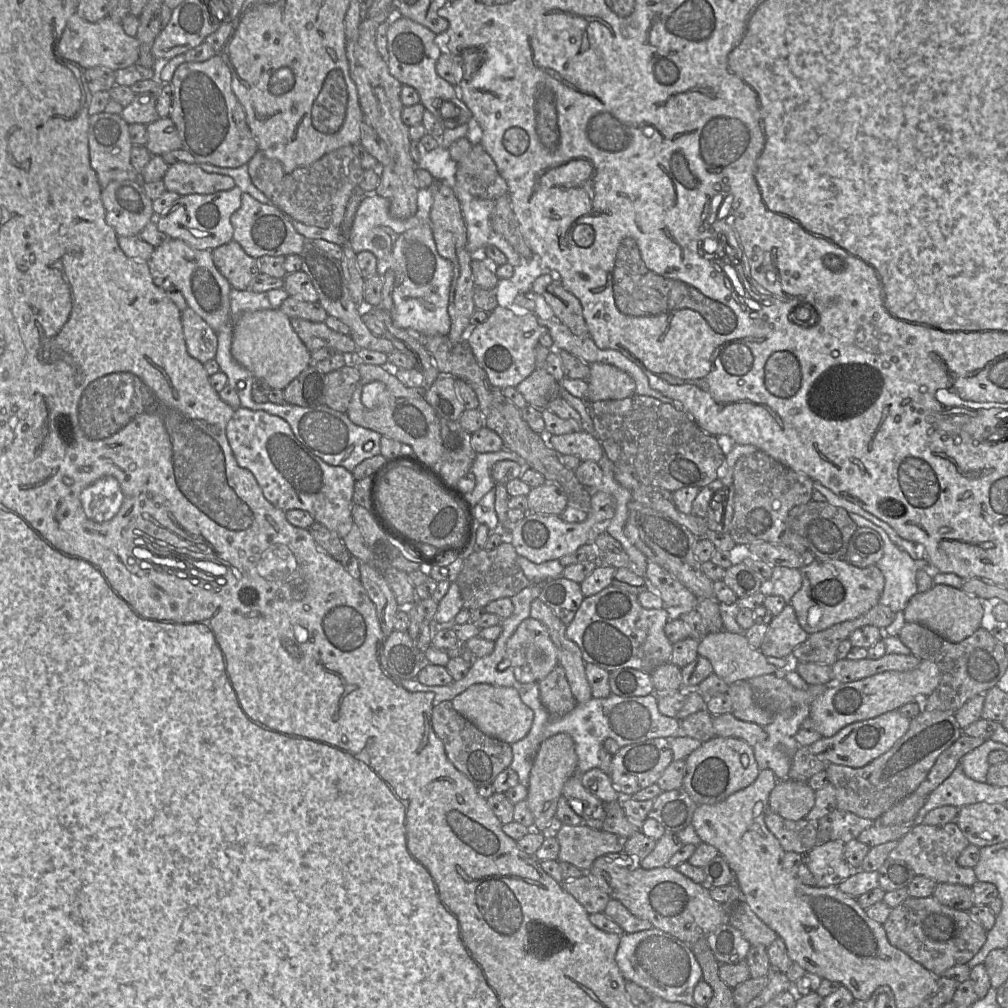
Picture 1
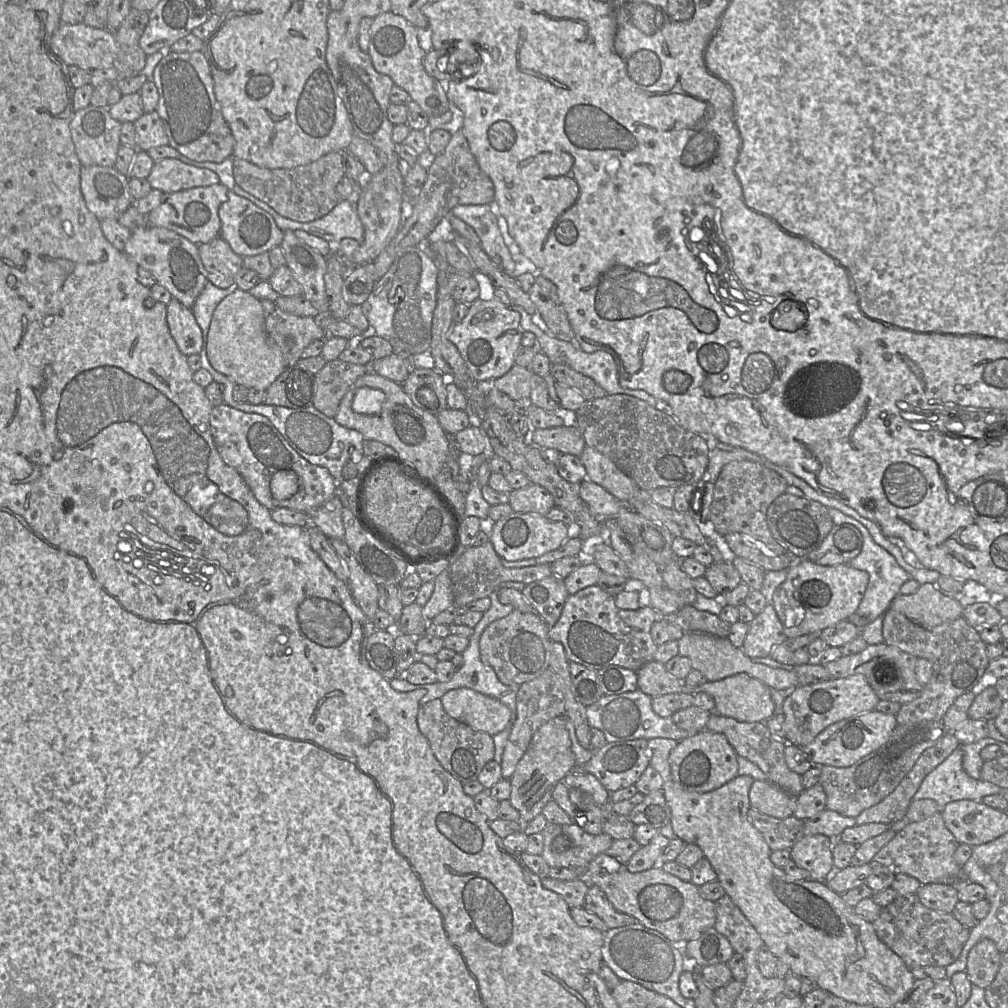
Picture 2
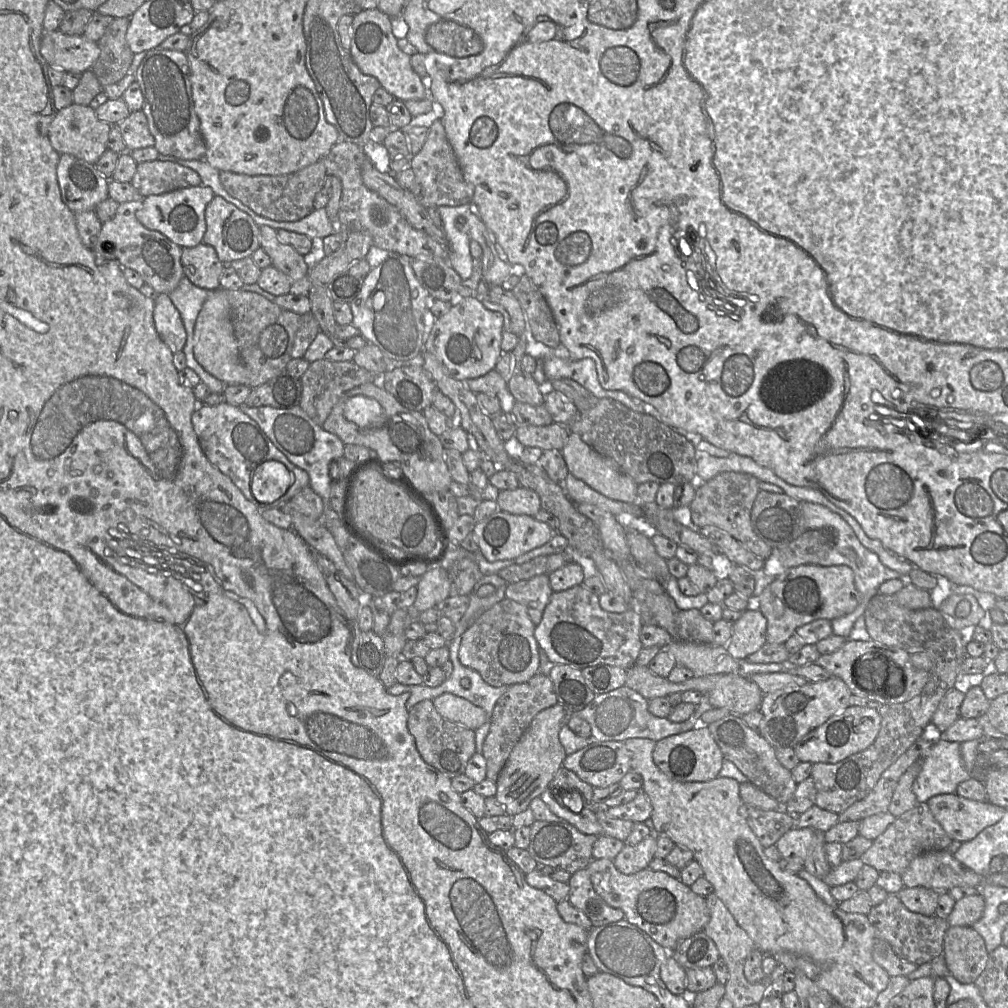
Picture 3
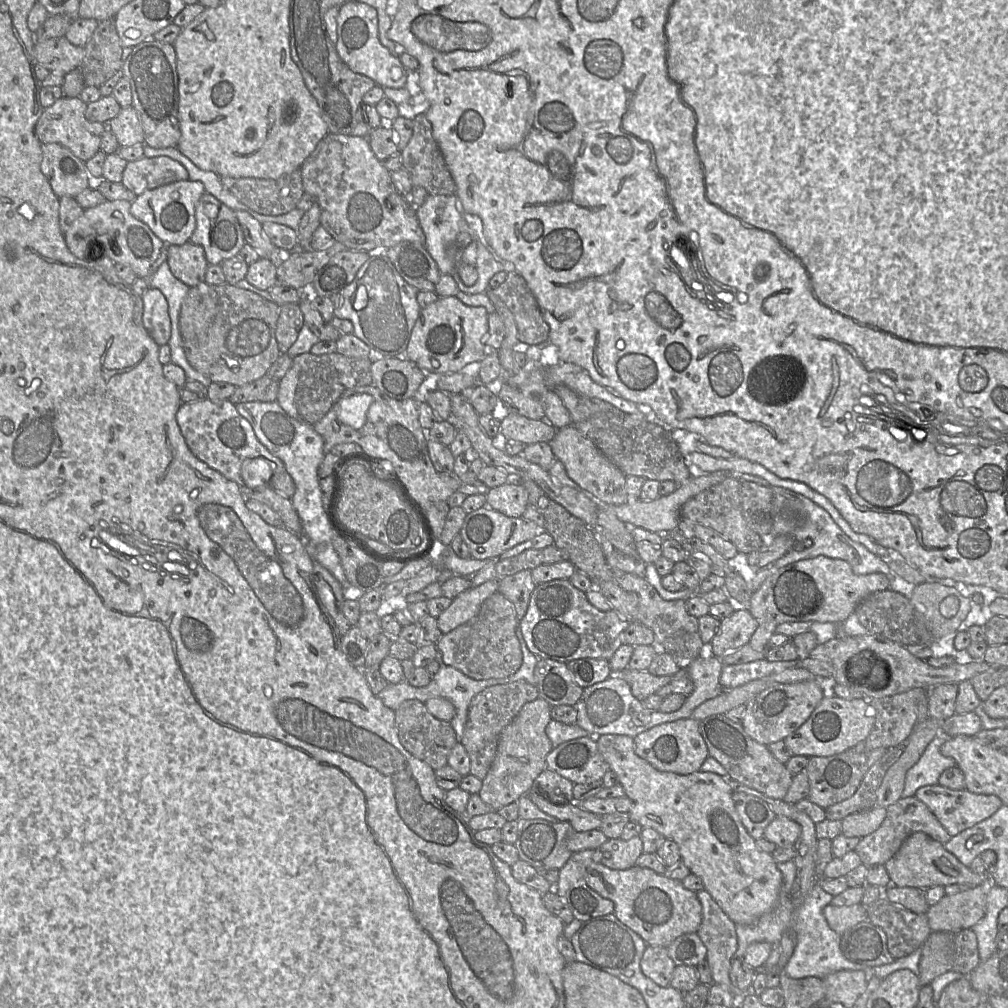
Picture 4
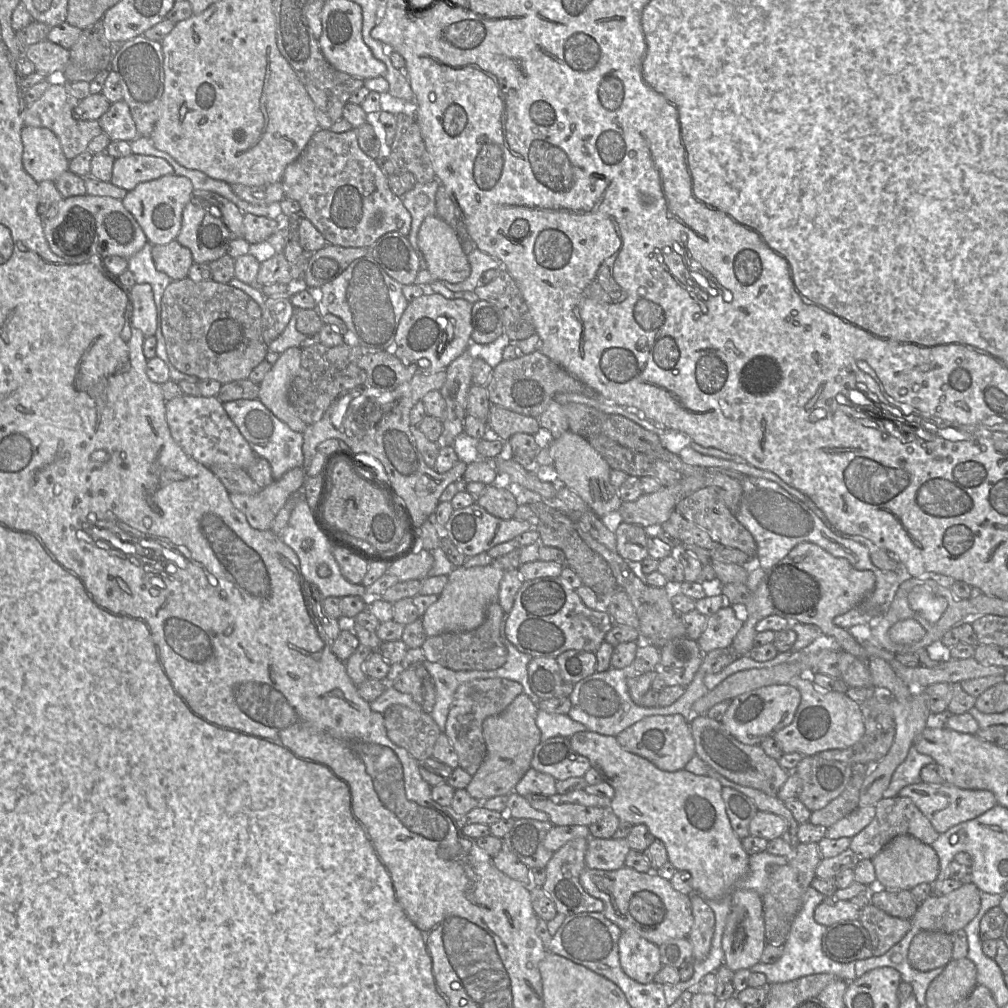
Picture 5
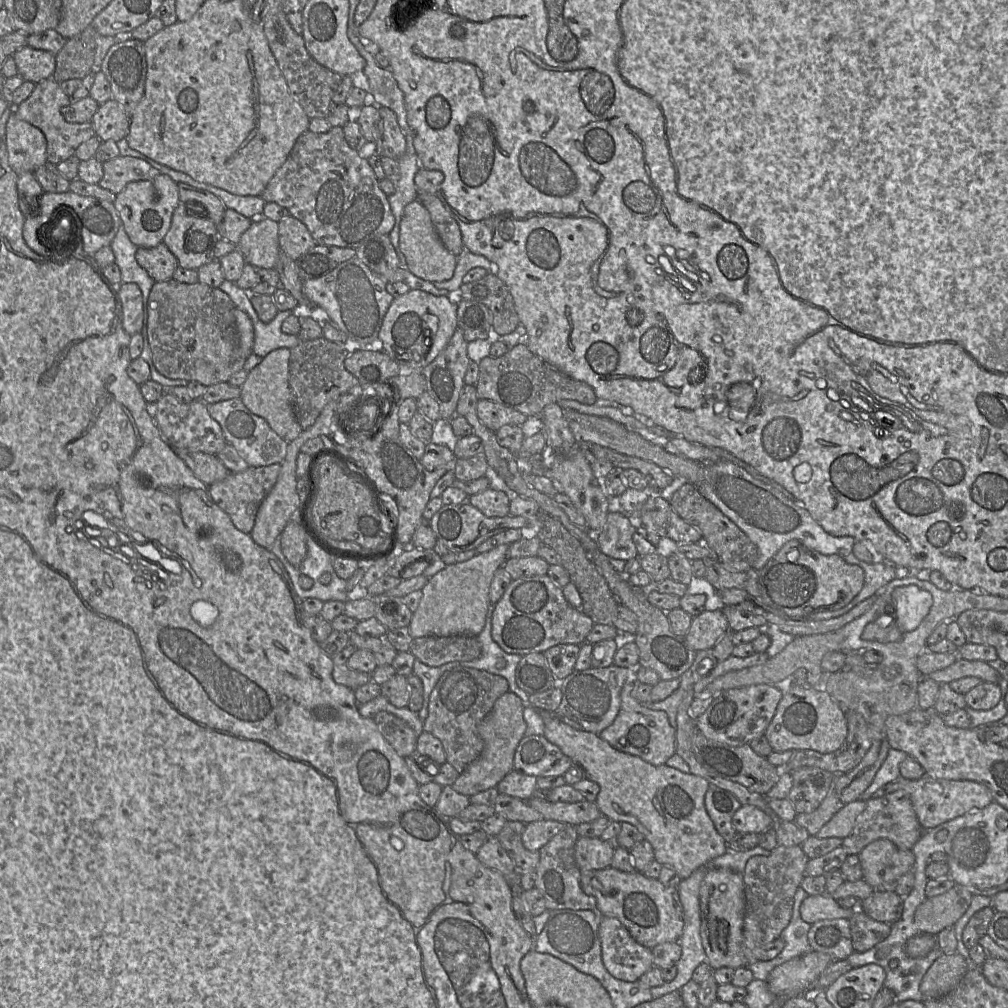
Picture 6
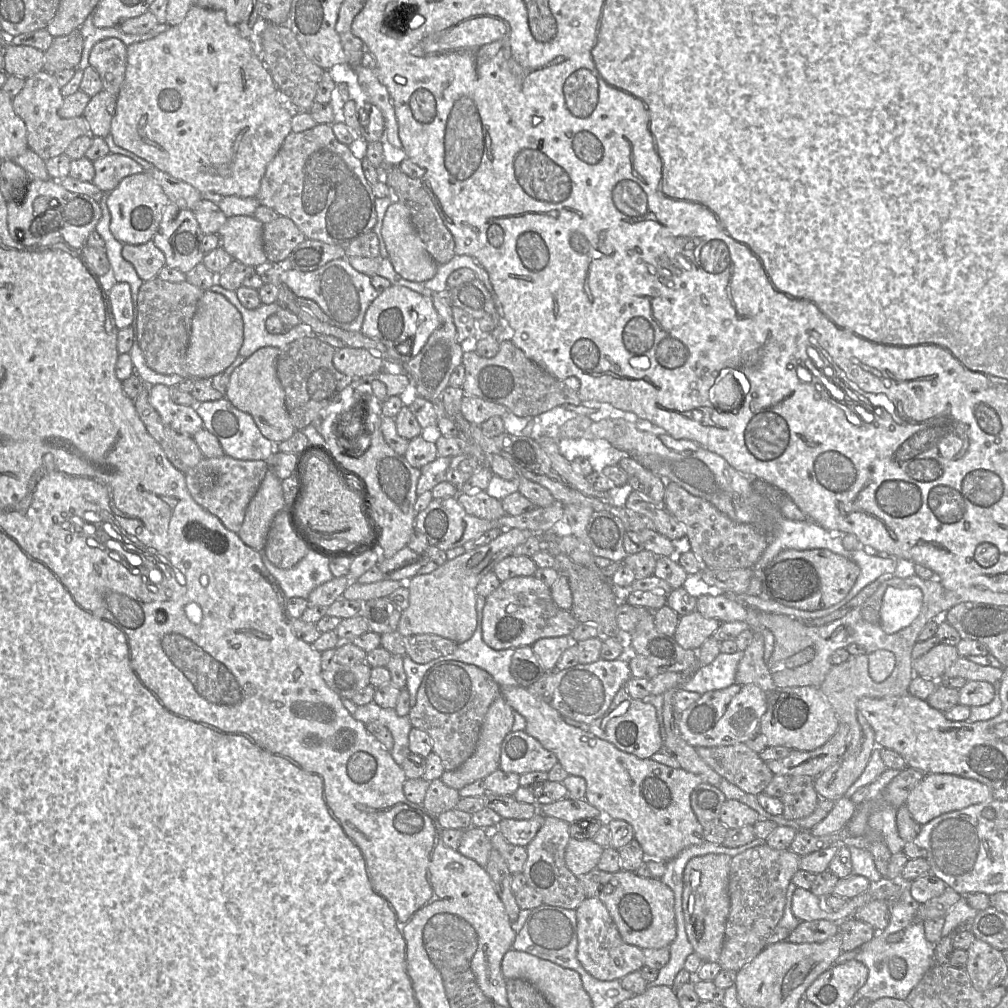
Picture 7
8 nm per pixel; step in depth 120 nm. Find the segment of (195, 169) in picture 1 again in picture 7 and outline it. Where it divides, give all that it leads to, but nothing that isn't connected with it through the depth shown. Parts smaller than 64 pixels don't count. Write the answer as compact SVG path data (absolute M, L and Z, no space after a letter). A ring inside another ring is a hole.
M109 153L93 162L95 175L91 181L105 194L114 190L127 176L143 173L144 168L127 156Z

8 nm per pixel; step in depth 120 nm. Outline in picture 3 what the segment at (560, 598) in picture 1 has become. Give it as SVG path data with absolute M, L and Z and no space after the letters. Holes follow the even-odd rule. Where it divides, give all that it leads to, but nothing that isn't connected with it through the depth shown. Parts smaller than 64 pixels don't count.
M548 574L508 583L505 589L505 596L523 605L535 626L540 623L552 594Z

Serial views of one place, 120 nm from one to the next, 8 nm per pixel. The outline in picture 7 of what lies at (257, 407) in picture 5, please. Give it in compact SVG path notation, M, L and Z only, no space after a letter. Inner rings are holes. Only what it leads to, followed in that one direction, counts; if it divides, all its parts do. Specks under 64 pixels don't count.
M225 397L215 401L193 403L193 408L203 420L204 429L213 434L220 442L225 454L239 460L267 461L276 450L275 442L267 439L258 428L254 418L236 408Z

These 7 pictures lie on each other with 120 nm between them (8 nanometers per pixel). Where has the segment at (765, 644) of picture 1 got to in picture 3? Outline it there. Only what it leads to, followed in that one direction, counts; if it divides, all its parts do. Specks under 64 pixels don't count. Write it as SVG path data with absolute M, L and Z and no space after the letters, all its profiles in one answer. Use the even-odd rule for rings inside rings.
M747 609L733 622L732 635L725 648L737 660L744 660L764 646L767 620L759 609Z

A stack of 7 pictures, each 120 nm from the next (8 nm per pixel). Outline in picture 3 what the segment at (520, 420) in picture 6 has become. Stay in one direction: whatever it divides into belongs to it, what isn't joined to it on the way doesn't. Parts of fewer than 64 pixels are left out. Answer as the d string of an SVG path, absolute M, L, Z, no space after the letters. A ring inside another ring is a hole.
M555 422L546 426L519 424L514 436L525 447L538 447L542 450L561 451L570 434L569 427Z

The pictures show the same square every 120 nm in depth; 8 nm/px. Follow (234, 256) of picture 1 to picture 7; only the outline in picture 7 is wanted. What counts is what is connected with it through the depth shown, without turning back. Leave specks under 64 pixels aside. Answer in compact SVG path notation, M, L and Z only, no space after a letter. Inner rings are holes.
M152 240L139 245L125 244L122 248L123 258L131 263L143 281L156 278L166 266L163 252Z

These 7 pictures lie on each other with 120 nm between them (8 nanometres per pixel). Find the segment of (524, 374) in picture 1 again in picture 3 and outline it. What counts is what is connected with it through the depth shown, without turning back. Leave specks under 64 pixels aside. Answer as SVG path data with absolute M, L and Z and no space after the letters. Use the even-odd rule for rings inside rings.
M474 296L460 298L444 315L433 320L429 334L424 343L424 351L436 356L458 380L477 378L494 370L502 354L501 340L504 332L504 317L501 313L488 309Z

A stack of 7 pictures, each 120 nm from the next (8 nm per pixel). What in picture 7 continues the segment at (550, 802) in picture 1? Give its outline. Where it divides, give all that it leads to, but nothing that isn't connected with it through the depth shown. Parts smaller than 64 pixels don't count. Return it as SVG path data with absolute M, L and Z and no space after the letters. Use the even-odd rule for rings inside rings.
M500 695L490 705L481 725L477 747L474 754L468 758L459 768L445 771L440 780L448 787L460 790L464 786L477 780L483 780L499 769L501 744L505 736L512 732L514 724L514 710Z

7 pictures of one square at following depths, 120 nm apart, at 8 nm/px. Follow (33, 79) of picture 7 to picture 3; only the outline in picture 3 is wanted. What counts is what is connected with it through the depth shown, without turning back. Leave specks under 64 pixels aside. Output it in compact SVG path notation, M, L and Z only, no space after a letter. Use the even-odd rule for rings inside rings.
M71 105L57 110L49 125L48 136L52 147L60 154L71 154L95 164L108 149L107 142L112 125L100 120L90 105Z

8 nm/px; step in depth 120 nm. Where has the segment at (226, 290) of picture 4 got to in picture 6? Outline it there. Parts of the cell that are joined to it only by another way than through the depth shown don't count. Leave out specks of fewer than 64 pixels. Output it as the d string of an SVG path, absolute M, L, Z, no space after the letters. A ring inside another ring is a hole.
M171 278L155 282L148 296L140 334L144 341L149 343L156 370L168 378L197 381L205 386L227 382L233 374L243 369L247 359L239 342L233 313L235 308L235 304L227 293L199 281L188 284Z

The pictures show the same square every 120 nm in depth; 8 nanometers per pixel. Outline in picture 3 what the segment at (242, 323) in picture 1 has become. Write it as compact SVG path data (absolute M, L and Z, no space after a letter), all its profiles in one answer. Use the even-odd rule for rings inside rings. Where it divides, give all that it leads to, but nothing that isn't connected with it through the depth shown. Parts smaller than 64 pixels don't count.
M219 288L210 292L197 316L193 352L197 362L226 385L248 386L249 371L240 357L231 321L231 308L224 289Z

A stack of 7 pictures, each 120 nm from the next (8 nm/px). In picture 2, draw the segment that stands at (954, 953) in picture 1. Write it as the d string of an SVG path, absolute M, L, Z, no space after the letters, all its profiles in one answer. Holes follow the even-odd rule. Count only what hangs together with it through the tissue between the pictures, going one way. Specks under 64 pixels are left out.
M916 894L897 896L893 902L882 908L872 924L878 938L910 968L951 965L959 958L970 936L970 929L952 913L942 913L926 907Z

